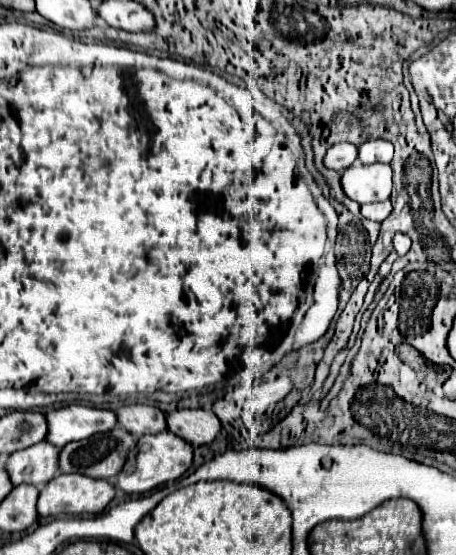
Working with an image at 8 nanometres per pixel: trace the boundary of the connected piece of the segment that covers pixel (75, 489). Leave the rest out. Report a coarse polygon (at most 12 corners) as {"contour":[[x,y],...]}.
{"contour":[[63,475],[41,489],[39,515],[101,513],[111,481]]}

